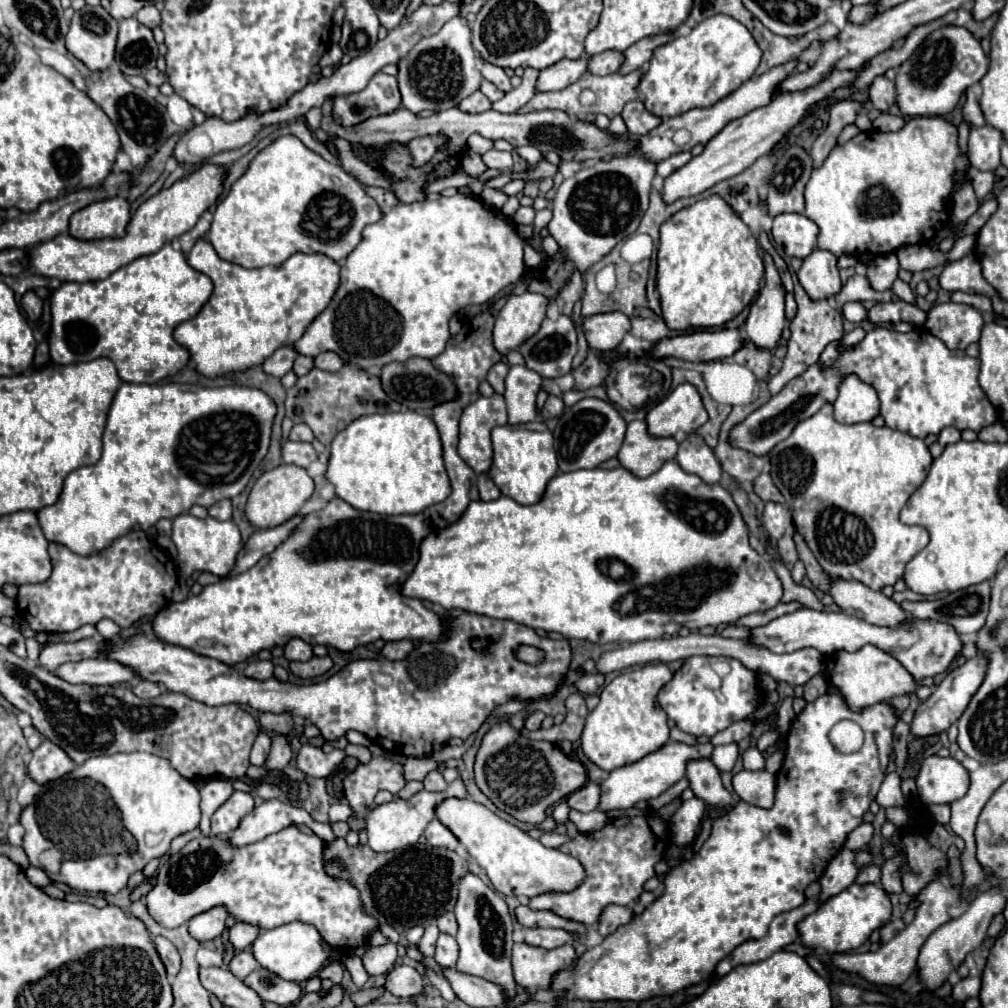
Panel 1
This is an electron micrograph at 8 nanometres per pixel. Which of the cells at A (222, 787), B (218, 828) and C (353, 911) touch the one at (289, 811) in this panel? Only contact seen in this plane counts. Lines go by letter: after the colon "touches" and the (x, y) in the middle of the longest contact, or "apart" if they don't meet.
A: apart
B: touches (243, 818)
C: touches (258, 840)

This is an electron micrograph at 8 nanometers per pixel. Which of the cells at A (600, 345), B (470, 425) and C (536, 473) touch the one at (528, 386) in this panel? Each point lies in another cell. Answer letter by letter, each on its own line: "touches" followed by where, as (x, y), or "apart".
A: apart
B: touches (505, 408)
C: touches (523, 422)

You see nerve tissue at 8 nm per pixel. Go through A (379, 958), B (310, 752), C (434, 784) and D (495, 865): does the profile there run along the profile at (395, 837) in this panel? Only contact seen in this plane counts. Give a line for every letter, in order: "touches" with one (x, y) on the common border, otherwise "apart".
A: apart
B: apart
C: touches (436, 791)
D: touches (444, 800)

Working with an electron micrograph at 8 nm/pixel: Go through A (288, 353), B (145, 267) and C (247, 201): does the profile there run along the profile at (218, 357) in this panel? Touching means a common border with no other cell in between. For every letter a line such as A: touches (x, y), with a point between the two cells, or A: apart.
A: touches (273, 352)
B: touches (199, 309)
C: touches (267, 265)

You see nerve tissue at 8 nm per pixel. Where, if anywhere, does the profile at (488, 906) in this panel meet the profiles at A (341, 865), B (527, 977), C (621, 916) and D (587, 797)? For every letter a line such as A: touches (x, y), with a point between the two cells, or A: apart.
A: touches (457, 890)
B: touches (511, 964)
C: apart
D: apart

